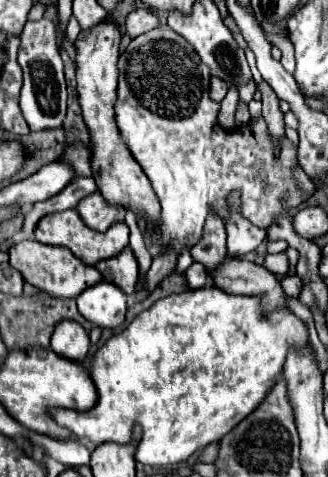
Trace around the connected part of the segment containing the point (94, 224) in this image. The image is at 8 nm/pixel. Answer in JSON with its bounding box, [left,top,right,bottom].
[77,192,125,232]

